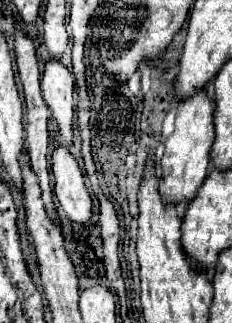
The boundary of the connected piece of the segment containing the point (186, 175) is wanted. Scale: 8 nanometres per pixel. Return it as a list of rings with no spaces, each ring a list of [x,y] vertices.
[[[199,91],[199,95],[191,95],[191,99],[183,99],[183,103],[177,103],[175,131],[165,141],[165,153],[161,157],[159,191],[163,195],[163,201],[177,205],[181,201],[189,203],[195,197],[203,177],[207,177],[211,143],[215,141],[213,115],[215,115],[215,99],[211,99],[207,91]]]

